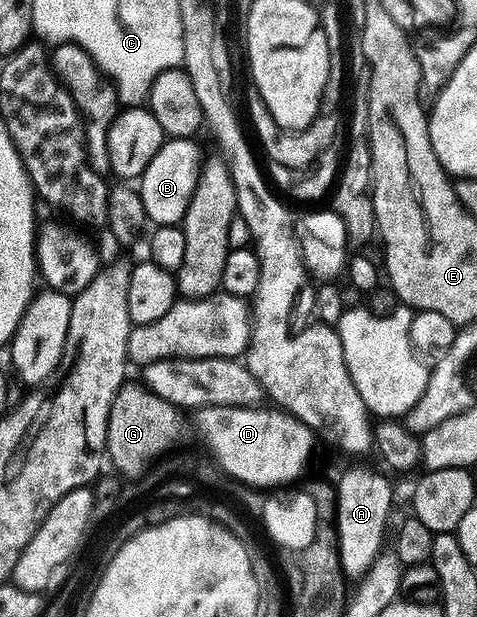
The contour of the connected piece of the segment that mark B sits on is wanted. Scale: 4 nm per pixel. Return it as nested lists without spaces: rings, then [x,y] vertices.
[[[165,139],[163,146],[154,154],[150,166],[138,178],[138,191],[142,205],[145,207],[147,219],[153,225],[175,224],[183,221],[186,210],[190,206],[190,198],[194,198],[194,186],[200,177],[202,155],[195,139]]]

